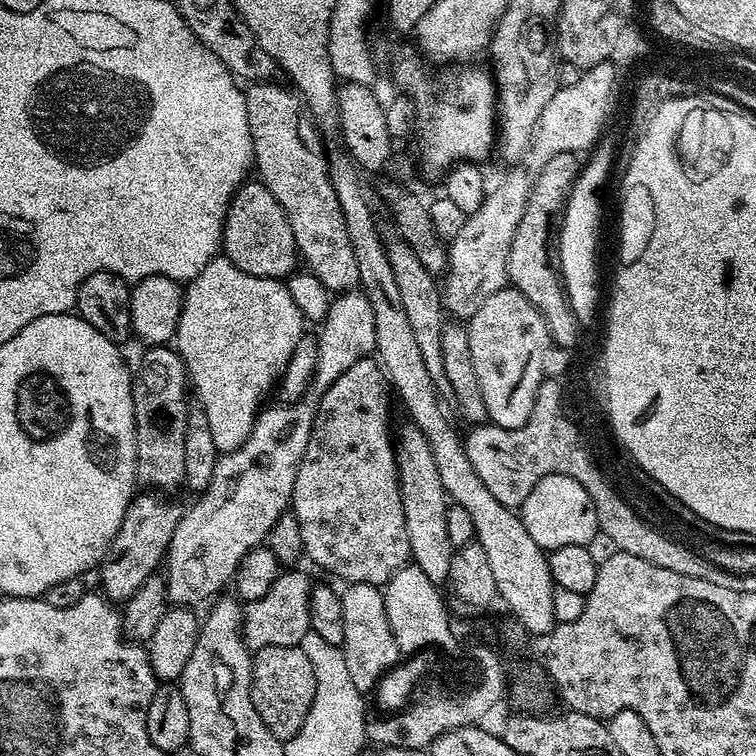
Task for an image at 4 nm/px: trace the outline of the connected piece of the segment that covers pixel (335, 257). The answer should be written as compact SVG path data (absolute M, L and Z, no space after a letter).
M252 82L244 92L255 171L256 168L260 171L259 179L268 187L270 194L278 198L282 210L286 210L286 218L290 218L290 230L294 230L296 251L303 263L304 260L308 263L305 264L307 271L314 273L333 294L351 292L360 282L358 262L354 258L350 234L346 232L342 206L338 206L338 194L334 194L334 186L328 177L328 158L326 148L320 145L321 133L302 107L301 101L287 87L284 89L276 83Z

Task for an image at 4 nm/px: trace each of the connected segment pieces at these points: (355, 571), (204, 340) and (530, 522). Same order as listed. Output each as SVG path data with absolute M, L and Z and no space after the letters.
M365 358L354 362L330 390L326 390L320 399L320 405L314 418L314 426L310 430L310 442L306 442L306 454L302 454L302 462L298 466L298 474L294 478L294 490L292 491L292 503L290 511L298 518L298 530L302 530L302 546L304 556L312 559L320 568L325 568L332 576L344 580L345 585L350 584L374 584L383 586L389 578L410 560L410 538L406 538L406 514L402 514L402 494L400 493L400 479L396 473L396 453L394 451L394 436L388 433L388 396L390 388L386 383L386 377L377 361Z
M217 254L194 279L187 281L182 295L184 301L174 347L184 360L195 399L196 396L200 399L197 401L204 409L206 422L210 422L210 434L214 434L217 453L232 452L246 442L265 403L263 400L271 388L273 391L277 387L285 366L290 362L290 354L294 354L294 346L298 346L301 336L305 335L306 321L281 281L246 274L222 254Z
M557 472L542 478L538 486L526 494L526 502L518 510L518 515L530 538L534 538L534 542L538 542L538 546L545 550L558 546L588 545L600 530L594 502L590 502L590 494L582 490L582 482L574 482L574 478Z

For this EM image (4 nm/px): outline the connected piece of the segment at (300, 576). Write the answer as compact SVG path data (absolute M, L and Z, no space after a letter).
M284 570L262 594L262 598L247 601L243 605L244 627L242 635L244 643L249 649L265 648L266 646L290 646L295 648L302 642L302 638L310 631L312 623L310 622L310 610L308 603L312 597L314 580L311 580L304 572L300 570Z

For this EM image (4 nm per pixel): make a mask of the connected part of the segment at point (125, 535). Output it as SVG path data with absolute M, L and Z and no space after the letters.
M144 494L148 496L133 495L130 506L122 518L122 526L118 526L118 534L110 542L107 554L104 555L99 565L100 584L103 595L113 602L127 602L140 587L142 587L151 576L157 575L156 567L163 565L166 560L166 553L170 546L170 538L174 538L174 530L178 526L182 515L181 505L176 505L172 500L163 500L160 494Z

